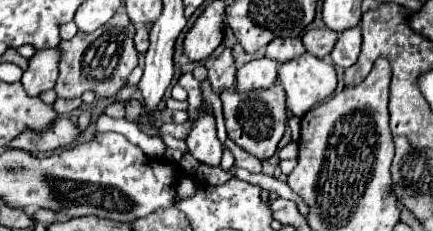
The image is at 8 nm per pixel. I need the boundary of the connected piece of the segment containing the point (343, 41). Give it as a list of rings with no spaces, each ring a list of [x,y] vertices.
[[[360,26],[356,28],[348,28],[340,34],[330,58],[336,66],[342,66],[342,68],[348,68],[352,66],[356,60],[358,60],[358,54],[360,54],[360,44],[362,44],[362,30]]]

